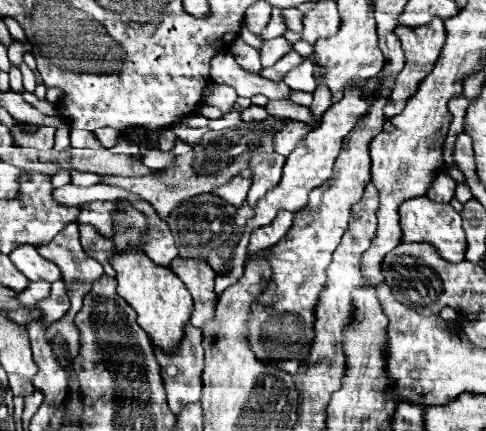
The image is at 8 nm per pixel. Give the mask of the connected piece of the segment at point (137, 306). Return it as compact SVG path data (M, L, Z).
M124 248L112 252L112 268L116 270L118 296L124 298L138 314L138 324L148 332L150 340L164 348L172 350L184 336L184 324L190 320L192 296L184 288L184 282L164 266L154 264L140 248Z

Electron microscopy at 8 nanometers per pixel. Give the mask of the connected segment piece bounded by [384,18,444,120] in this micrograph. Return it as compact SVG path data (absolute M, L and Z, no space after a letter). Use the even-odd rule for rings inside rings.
M436 18L436 20L432 20L432 24L426 24L426 26L420 26L420 28L398 26L396 28L396 36L400 38L402 50L406 54L406 66L398 74L396 84L394 84L394 90L392 90L392 96L390 96L388 104L384 106L384 118L386 120L390 120L392 116L396 116L396 114L400 114L404 110L406 102L418 90L418 84L432 72L432 68L434 68L434 64L436 64L436 60L440 56L440 48L444 46L444 22L440 18Z

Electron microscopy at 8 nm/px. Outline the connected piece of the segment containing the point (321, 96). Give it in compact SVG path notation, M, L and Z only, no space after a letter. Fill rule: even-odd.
M318 86L314 90L314 102L310 104L310 112L312 112L312 118L316 124L322 120L322 114L330 108L330 102L332 102L332 96L328 96L328 88Z

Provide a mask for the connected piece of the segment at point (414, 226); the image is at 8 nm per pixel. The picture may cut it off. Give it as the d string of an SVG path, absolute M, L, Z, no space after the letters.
M428 196L406 200L400 206L400 224L404 228L404 242L428 242L448 262L462 262L466 258L466 234L460 214L450 204L440 204Z

